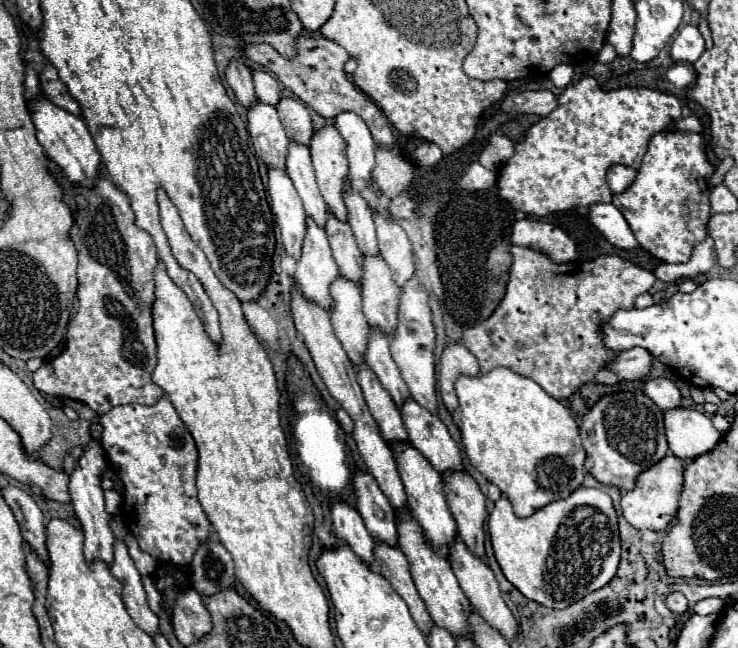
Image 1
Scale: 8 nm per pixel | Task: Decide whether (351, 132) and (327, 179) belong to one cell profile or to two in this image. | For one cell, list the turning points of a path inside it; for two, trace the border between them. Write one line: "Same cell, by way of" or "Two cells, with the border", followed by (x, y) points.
Two cells, with the border (332, 120), (338, 127), (342, 138), (346, 141), (349, 180), (351, 182)

